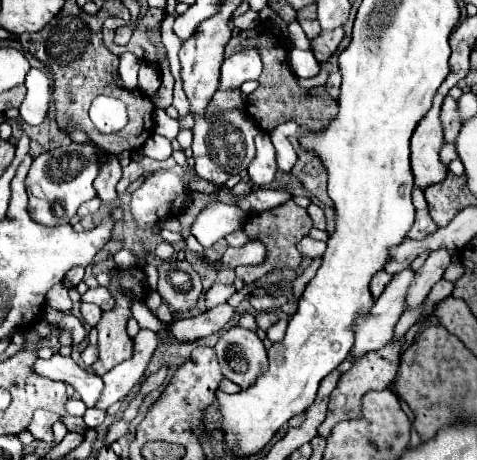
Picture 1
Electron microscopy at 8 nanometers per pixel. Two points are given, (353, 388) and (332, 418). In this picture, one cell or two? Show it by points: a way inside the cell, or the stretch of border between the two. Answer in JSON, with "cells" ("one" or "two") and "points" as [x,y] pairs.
{"cells":"one","points":[[346,408]]}

